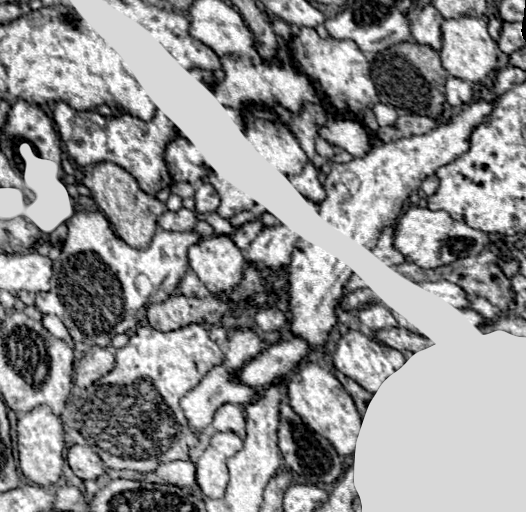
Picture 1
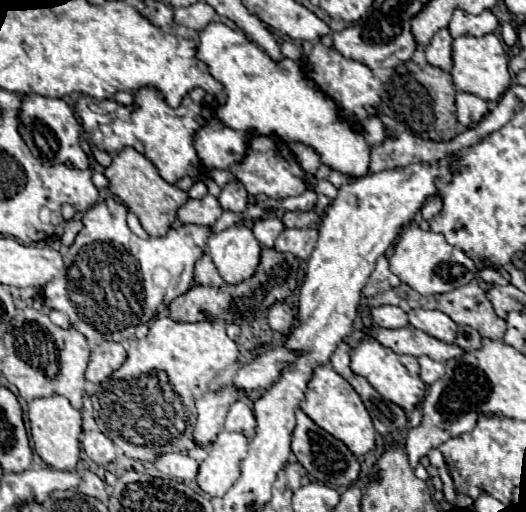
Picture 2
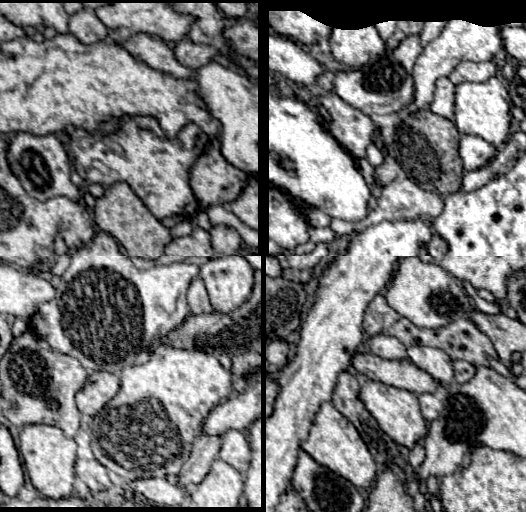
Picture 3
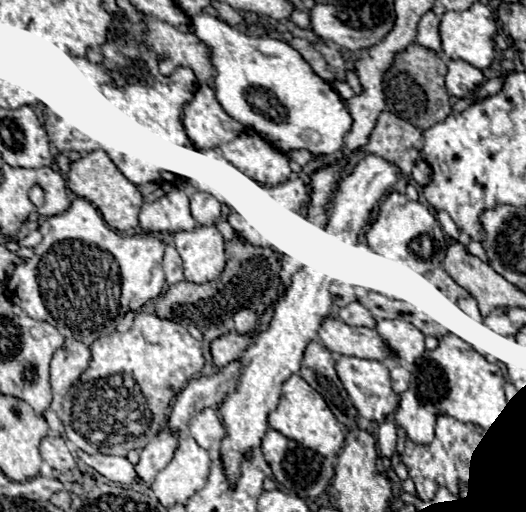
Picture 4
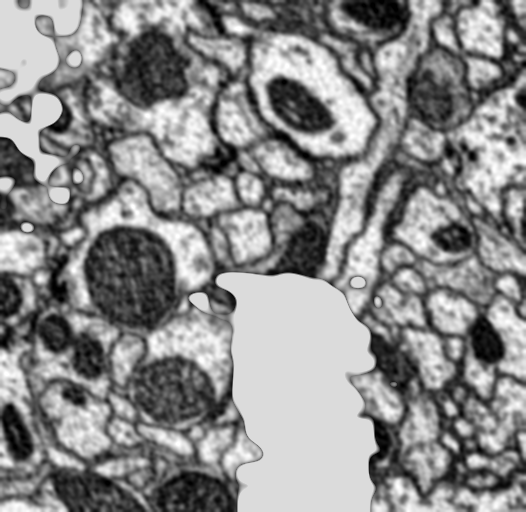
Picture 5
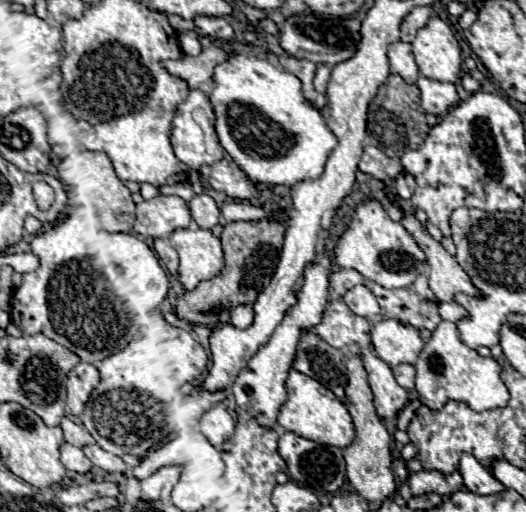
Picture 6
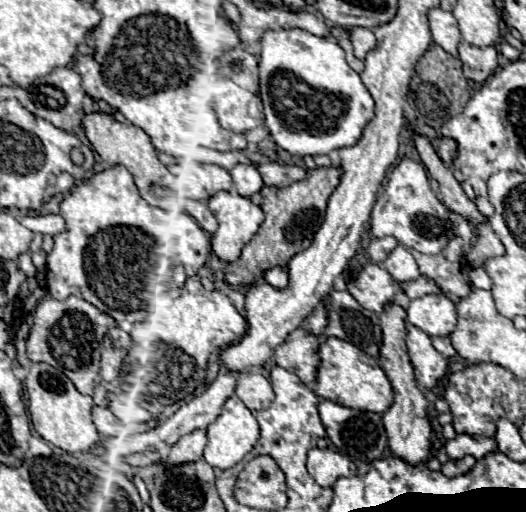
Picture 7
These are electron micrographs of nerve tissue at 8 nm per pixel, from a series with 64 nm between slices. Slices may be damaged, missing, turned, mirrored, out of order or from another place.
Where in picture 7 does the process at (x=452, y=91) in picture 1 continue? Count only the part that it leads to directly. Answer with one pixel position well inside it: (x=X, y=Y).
(x=479, y=63)

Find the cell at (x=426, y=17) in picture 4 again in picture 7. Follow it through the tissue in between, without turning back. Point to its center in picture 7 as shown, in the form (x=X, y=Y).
(x=445, y=31)

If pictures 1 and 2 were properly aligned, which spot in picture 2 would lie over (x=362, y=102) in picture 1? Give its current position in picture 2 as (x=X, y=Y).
(x=371, y=119)

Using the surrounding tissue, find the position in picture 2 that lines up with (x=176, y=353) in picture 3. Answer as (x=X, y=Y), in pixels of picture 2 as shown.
(x=180, y=323)

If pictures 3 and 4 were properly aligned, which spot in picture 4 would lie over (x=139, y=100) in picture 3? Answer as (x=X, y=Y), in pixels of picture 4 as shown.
(x=133, y=40)

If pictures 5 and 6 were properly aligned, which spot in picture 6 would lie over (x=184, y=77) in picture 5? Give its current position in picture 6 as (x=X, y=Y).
(x=141, y=96)

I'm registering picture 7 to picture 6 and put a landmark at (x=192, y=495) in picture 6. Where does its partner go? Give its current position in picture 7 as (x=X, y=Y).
(x=225, y=450)

